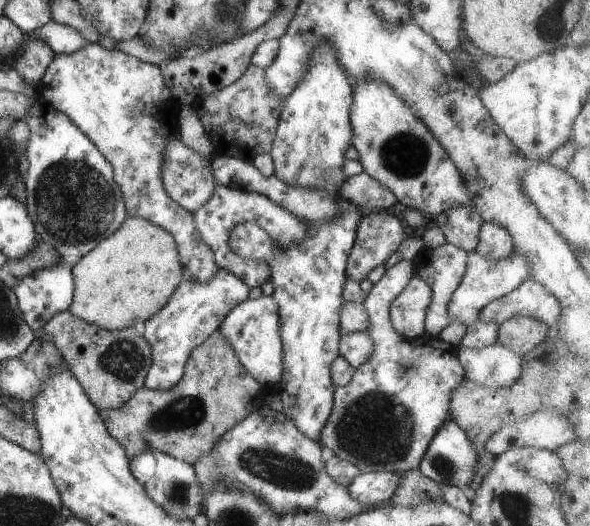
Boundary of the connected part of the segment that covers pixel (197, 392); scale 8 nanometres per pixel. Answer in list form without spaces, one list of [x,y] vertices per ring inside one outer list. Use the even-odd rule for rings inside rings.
[[[217,329],[191,351],[185,374],[174,387],[162,391],[143,386],[120,407],[99,412],[109,434],[122,444],[129,460],[136,453],[153,449],[194,465],[213,450],[222,434],[265,406],[262,387]]]

